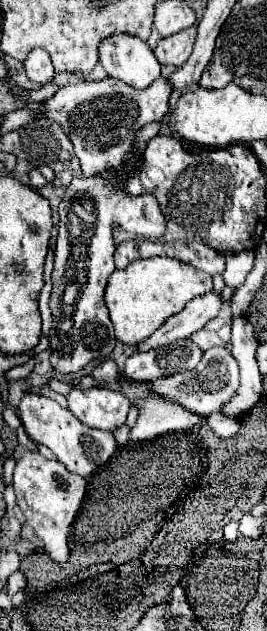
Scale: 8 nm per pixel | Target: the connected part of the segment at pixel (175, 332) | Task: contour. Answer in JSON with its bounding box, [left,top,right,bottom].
[136,292,222,352]

